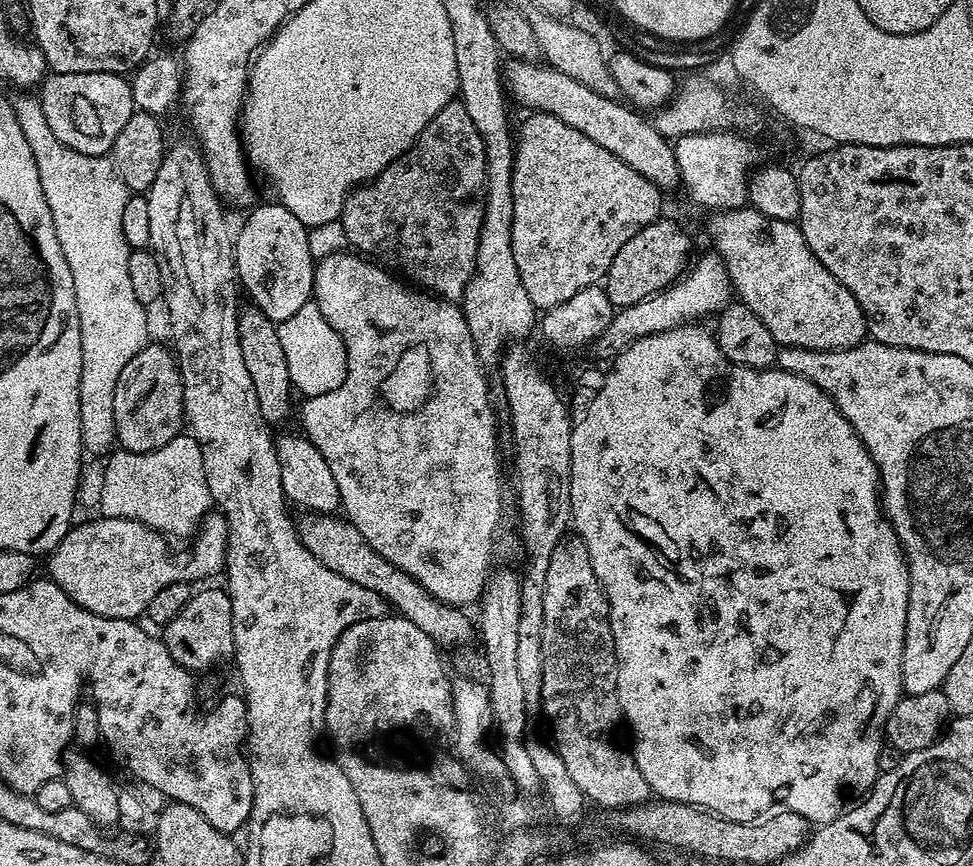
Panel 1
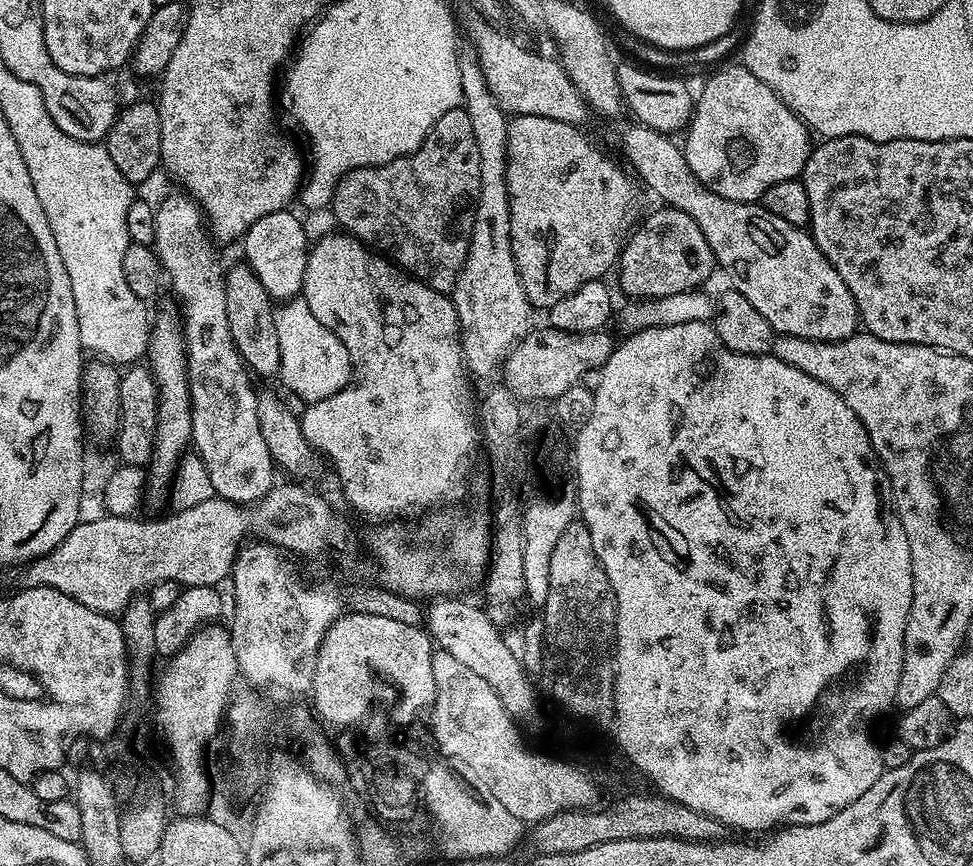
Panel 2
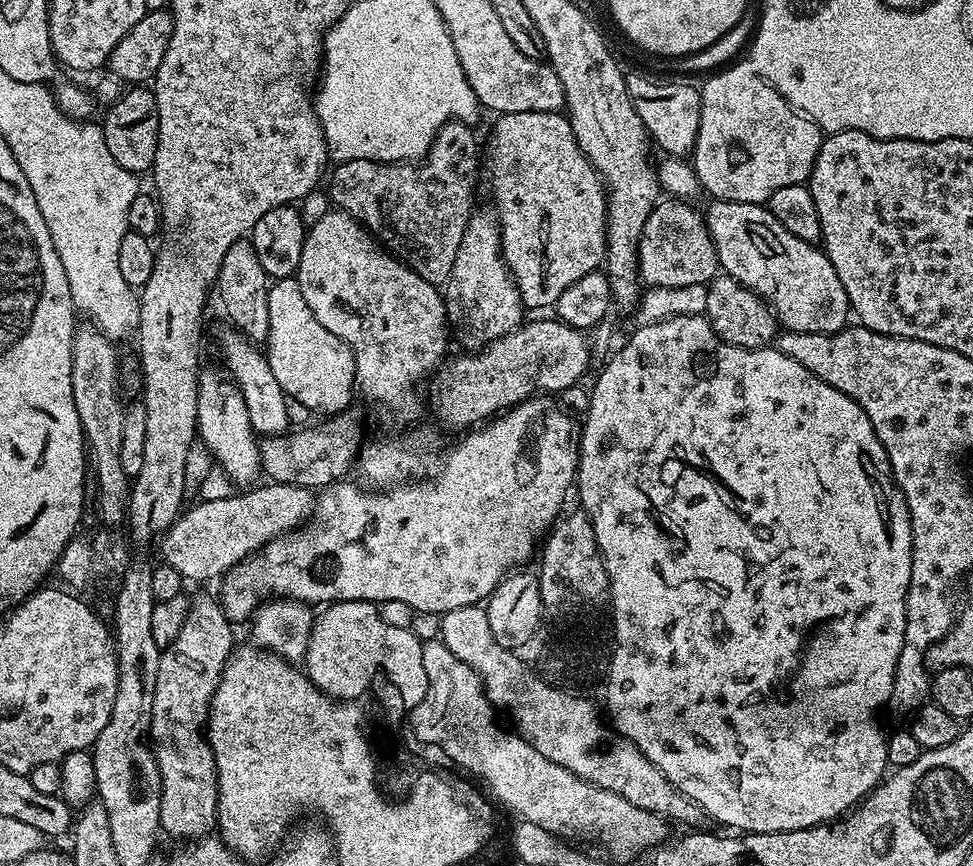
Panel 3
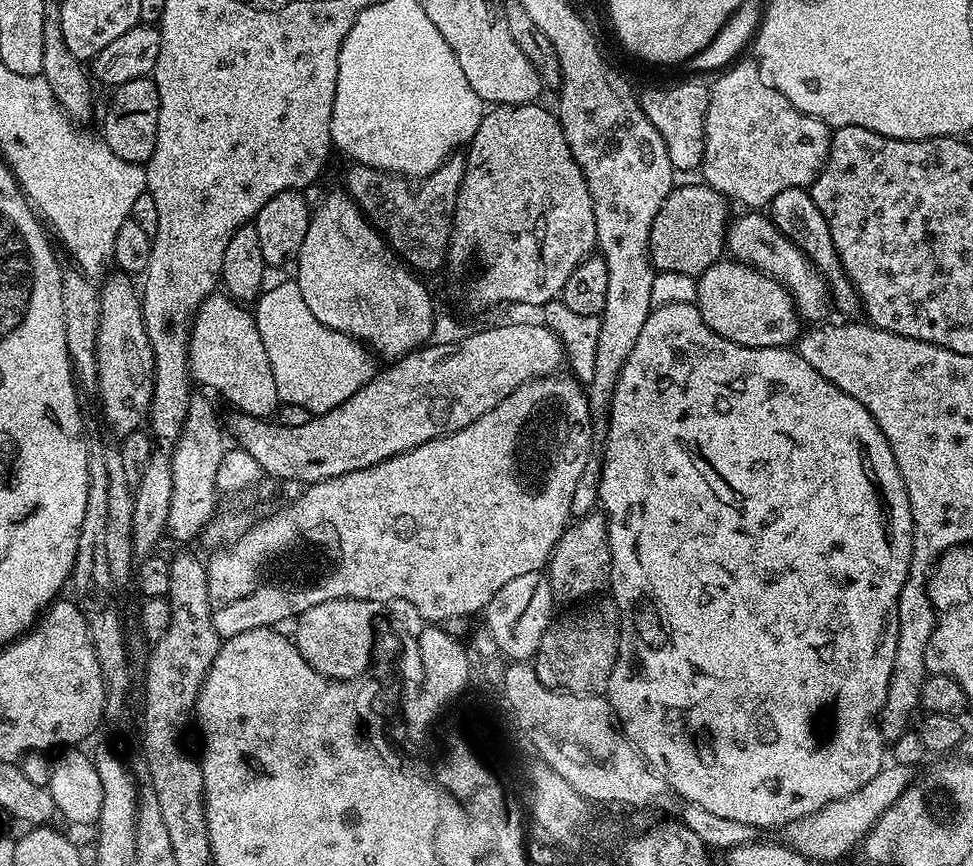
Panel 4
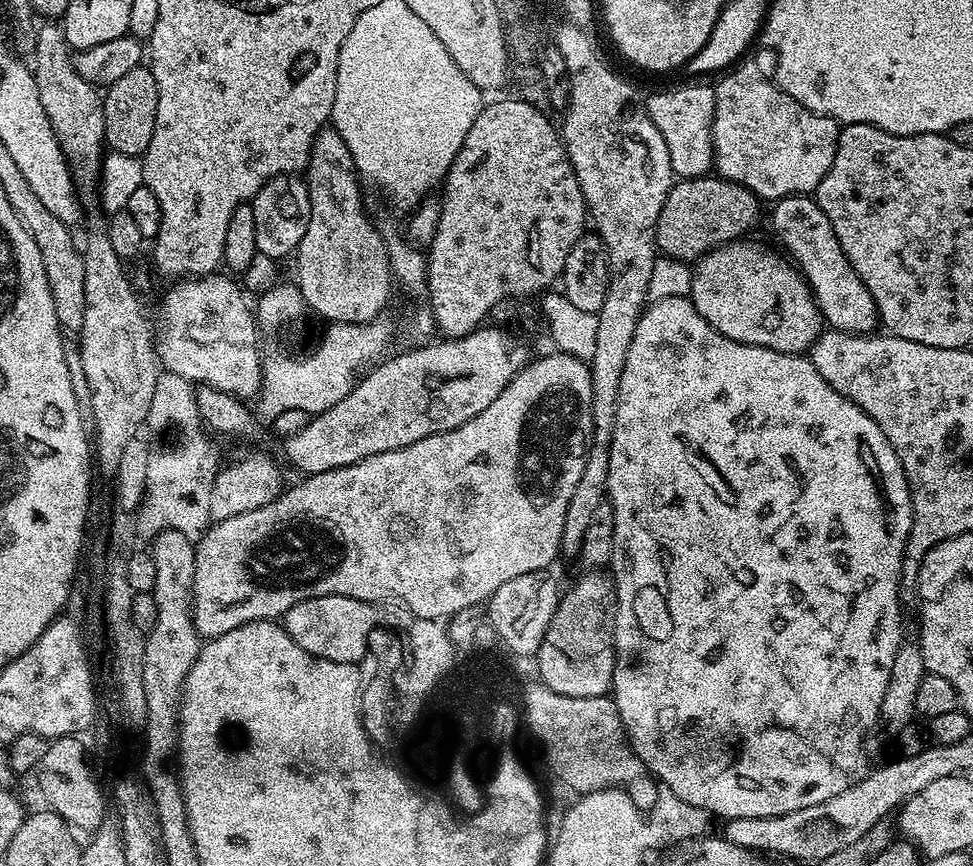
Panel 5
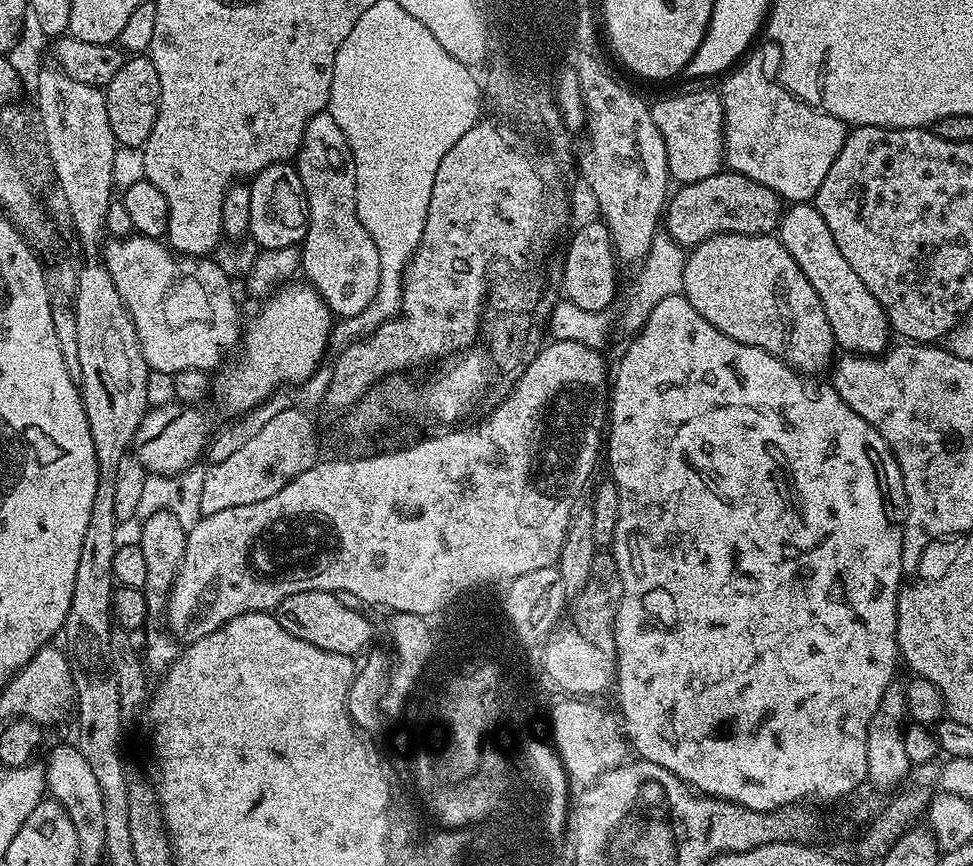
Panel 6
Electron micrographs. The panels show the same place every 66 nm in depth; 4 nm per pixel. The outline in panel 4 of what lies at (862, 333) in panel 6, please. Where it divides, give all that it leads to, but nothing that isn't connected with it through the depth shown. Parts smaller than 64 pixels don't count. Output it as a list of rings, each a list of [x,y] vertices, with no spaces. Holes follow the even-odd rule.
[[[791,188],[782,190],[782,194],[774,194],[770,205],[770,219],[774,226],[778,226],[778,230],[782,230],[782,234],[786,234],[786,238],[790,238],[790,242],[794,242],[807,254],[813,266],[827,280],[835,311],[852,312],[855,308],[857,311],[861,307],[860,296],[844,273],[838,250],[834,246],[834,238],[830,238],[830,226],[826,226],[826,218],[822,218],[822,210],[818,210],[811,191],[808,188]]]

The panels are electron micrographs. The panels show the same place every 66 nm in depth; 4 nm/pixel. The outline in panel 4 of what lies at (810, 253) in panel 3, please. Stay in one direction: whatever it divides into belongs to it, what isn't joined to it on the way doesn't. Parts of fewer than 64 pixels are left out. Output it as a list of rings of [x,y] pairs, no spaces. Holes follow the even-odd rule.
[[[748,210],[745,216],[731,221],[728,226],[727,251],[731,259],[739,260],[741,264],[748,264],[760,272],[771,276],[773,280],[785,288],[796,303],[796,310],[808,322],[824,322],[829,319],[828,308],[833,307],[832,293],[828,290],[828,282],[822,273],[813,266],[807,254],[803,252],[763,211]]]

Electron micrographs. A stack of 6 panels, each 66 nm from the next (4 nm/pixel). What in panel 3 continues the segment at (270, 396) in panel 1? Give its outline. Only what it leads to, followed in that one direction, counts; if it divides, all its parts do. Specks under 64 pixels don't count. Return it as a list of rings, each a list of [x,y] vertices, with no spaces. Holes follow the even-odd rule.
[[[251,239],[234,242],[234,246],[226,250],[226,258],[222,258],[222,266],[216,276],[214,288],[217,293],[220,291],[220,304],[228,315],[227,323],[257,346],[265,343],[270,330],[267,309],[269,287],[270,277],[266,270],[262,270],[262,262],[258,262],[258,250],[254,250]]]

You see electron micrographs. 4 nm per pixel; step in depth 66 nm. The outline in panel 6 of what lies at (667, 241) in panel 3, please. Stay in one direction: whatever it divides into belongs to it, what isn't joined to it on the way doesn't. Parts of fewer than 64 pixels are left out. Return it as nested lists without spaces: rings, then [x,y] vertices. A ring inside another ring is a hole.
[[[721,170],[716,172],[710,178],[702,178],[702,182],[690,182],[689,184],[681,184],[671,193],[670,199],[666,204],[666,211],[662,217],[663,223],[666,227],[666,233],[674,242],[683,246],[695,246],[706,242],[706,238],[711,236],[717,236],[718,234],[726,234],[727,232],[733,232],[734,234],[746,234],[747,236],[766,236],[775,233],[780,226],[780,214],[782,211],[782,201],[780,195],[774,190],[770,190],[770,186],[762,186],[762,182],[754,182],[754,178],[746,178],[742,174],[733,172],[731,170]]]

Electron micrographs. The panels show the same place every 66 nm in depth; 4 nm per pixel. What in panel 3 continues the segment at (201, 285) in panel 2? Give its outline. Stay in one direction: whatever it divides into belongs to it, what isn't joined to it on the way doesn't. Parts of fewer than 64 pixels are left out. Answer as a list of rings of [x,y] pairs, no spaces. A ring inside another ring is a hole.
[[[217,368],[200,373],[196,430],[211,459],[225,472],[233,485],[244,486],[250,482],[248,480],[260,476],[262,472],[258,436],[252,431],[250,414],[246,414],[246,402],[240,393],[239,384]]]

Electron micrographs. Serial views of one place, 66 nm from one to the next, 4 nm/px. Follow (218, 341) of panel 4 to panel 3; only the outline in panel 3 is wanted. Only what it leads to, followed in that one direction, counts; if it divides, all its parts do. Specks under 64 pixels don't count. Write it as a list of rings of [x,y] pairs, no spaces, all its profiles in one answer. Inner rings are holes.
[[[228,326],[225,329],[220,336],[220,356],[224,359],[223,367],[227,375],[240,386],[240,393],[246,402],[246,414],[250,414],[252,431],[262,438],[287,433],[290,421],[285,411],[285,393],[271,373],[267,355],[235,328]]]

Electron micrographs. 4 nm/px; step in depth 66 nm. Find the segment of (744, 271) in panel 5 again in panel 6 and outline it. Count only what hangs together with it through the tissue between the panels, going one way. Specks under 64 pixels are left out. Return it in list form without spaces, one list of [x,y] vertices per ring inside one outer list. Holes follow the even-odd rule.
[[[718,234],[706,238],[706,242],[695,245],[687,253],[684,270],[683,296],[722,334],[742,342],[746,346],[758,346],[782,362],[804,374],[816,374],[833,363],[832,351],[838,345],[830,330],[830,318],[826,318],[826,310],[822,310],[822,298],[818,298],[818,290],[810,286],[810,278],[802,274],[798,262],[782,246],[775,235],[747,236],[746,234]]]

